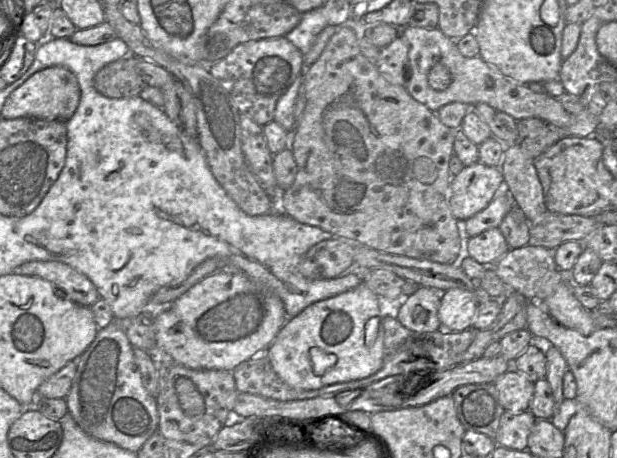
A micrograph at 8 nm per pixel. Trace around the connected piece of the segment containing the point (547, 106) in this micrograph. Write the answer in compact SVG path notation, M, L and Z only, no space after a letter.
M407 25L401 35L408 44L410 77L405 83L409 94L429 110L437 112L441 107L461 102L469 106L485 103L507 113L516 121L539 118L557 127L567 127L572 115L557 98L546 92L536 93L527 84L518 83L503 75L496 67L480 56L465 57L457 48L455 40L447 37L439 28L420 28Z

